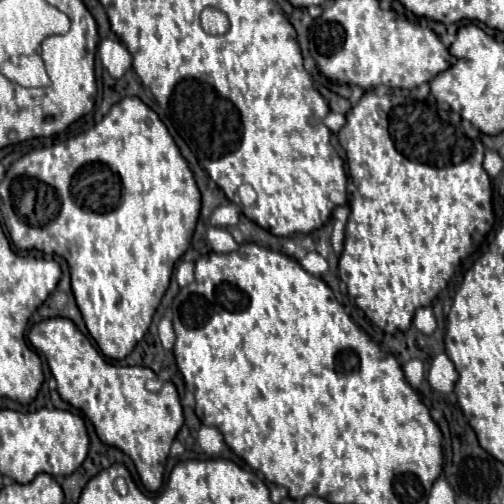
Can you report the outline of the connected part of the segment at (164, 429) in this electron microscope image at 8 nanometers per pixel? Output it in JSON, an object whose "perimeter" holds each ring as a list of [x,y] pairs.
{"perimeter":[[[60,316],[58,318],[46,318],[38,324],[34,324],[30,334],[28,334],[28,340],[38,352],[42,352],[46,356],[48,366],[50,366],[56,382],[58,382],[60,396],[68,404],[72,404],[74,408],[78,408],[80,412],[84,412],[90,418],[90,422],[96,428],[98,438],[104,444],[116,446],[122,452],[126,452],[134,460],[146,490],[156,492],[162,486],[164,464],[166,464],[170,446],[172,446],[172,442],[174,442],[174,438],[176,438],[176,434],[178,434],[178,430],[184,422],[182,404],[180,404],[176,386],[170,380],[166,380],[164,384],[146,384],[146,380],[156,378],[156,374],[150,368],[144,368],[144,366],[116,366],[116,364],[108,362],[92,346],[92,342],[76,328],[76,324],[68,318],[60,318]]]}

